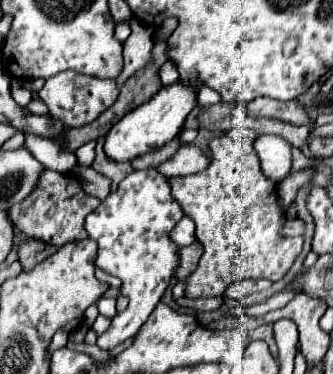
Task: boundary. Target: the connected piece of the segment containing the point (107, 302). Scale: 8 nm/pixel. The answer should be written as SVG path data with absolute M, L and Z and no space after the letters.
M103 297L99 303L97 303L97 307L99 307L99 313L101 315L105 315L105 317L115 317L117 315L117 309L115 309L115 299L113 297Z

